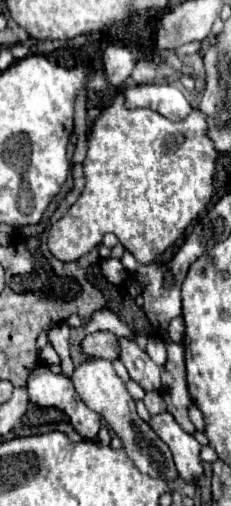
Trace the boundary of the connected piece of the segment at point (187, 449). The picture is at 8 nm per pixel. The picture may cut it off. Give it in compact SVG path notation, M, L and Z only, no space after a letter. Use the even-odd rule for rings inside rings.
M160 412L160 414L152 414L148 420L150 428L168 444L176 468L180 472L180 478L184 480L194 480L196 476L200 476L202 464L200 464L200 444L196 442L196 438L188 432L184 432L180 428L180 424L174 420L174 416L170 412Z

